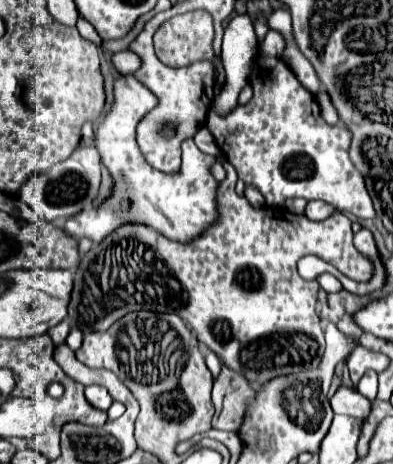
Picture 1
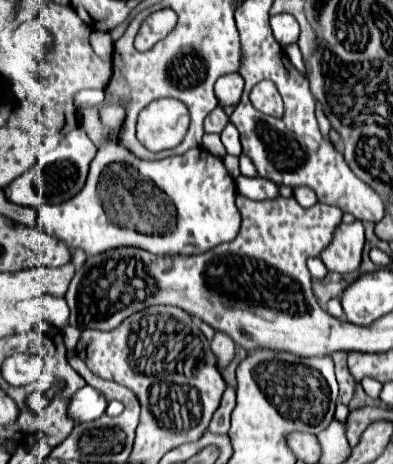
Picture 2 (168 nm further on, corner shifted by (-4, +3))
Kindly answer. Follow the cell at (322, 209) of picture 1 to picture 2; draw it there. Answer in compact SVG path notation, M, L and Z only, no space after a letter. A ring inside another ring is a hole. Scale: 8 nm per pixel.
M296 186L296 188L292 188L292 192L294 192L294 198L296 198L296 202L302 206L302 208L310 208L310 206L314 206L318 200L316 200L316 194L310 190L310 188L306 188L306 186Z

